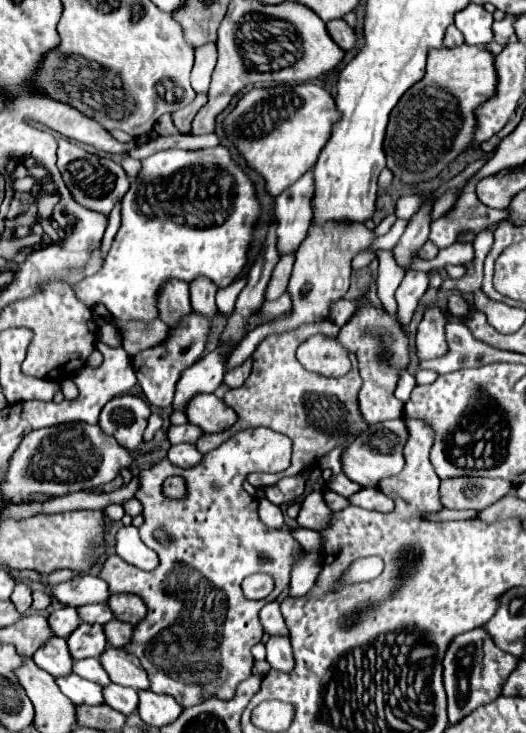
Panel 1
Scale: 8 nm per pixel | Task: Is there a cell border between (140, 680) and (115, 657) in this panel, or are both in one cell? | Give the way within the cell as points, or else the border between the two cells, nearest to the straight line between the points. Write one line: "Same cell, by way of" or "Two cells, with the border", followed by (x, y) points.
Same cell, by way of (130, 668)

